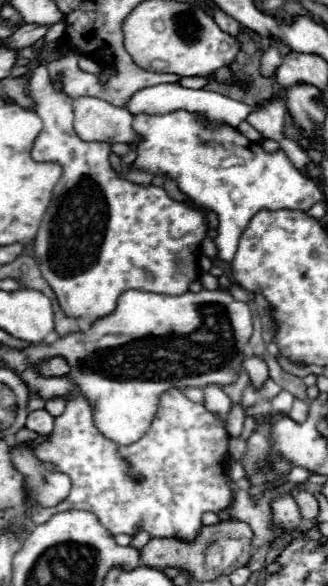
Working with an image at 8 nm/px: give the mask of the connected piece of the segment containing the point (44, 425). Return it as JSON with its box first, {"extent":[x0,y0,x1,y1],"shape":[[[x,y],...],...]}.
{"extent":[26,409,54,435],"shape":[[[46,409],[30,411],[28,419],[26,419],[26,427],[30,431],[36,431],[38,435],[50,435],[52,433],[52,423],[54,423],[54,417]]]}

